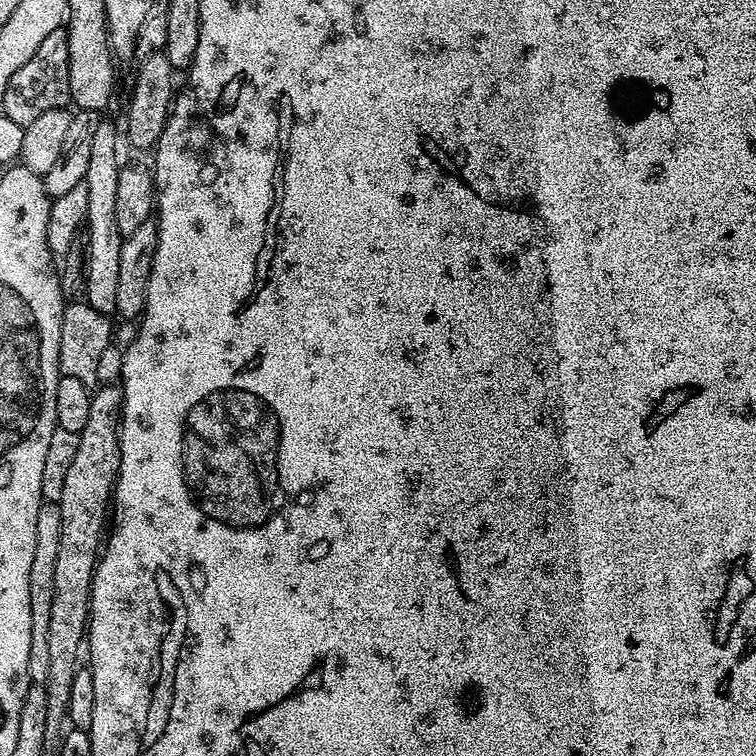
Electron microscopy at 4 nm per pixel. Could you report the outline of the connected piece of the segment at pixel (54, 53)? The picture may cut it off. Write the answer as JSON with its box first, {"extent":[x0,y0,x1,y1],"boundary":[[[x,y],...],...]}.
{"extent":[2,27,70,129],"boundary":[[[61,27],[54,30],[54,34],[49,34],[42,41],[42,46],[38,46],[38,50],[34,50],[30,62],[18,66],[18,70],[14,70],[10,82],[6,82],[6,94],[2,97],[3,115],[8,116],[10,122],[26,129],[30,126],[30,122],[34,122],[34,118],[38,118],[38,114],[46,114],[55,108],[65,107],[70,100],[68,92],[69,58],[67,34]]]}

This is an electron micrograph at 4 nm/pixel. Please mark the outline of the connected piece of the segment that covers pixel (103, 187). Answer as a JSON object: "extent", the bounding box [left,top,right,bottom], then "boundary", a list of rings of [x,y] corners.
{"extent":[84,120,123,316],"boundary":[[[101,120],[90,140],[90,159],[84,184],[87,186],[89,205],[87,206],[86,233],[86,269],[85,299],[92,308],[110,316],[116,312],[118,296],[118,272],[120,270],[120,252],[123,237],[117,228],[116,191],[121,161],[118,160],[119,129]]]}

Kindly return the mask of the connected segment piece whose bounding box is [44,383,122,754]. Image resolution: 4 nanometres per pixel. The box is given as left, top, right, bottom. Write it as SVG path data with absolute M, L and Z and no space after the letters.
M115 383L105 384L97 387L92 392L92 401L90 402L90 415L86 417L86 426L82 426L82 430L79 432L78 438L78 450L75 451L74 462L70 465L70 470L67 471L66 482L63 483L62 496L59 502L61 510L62 520L62 534L61 541L58 547L58 558L55 559L54 567L54 600L51 607L50 615L50 627L47 629L47 653L50 654L50 668L48 681L46 687L48 689L48 698L46 700L46 734L44 735L44 751L45 753L52 754L57 751L58 741L62 736L62 729L65 727L68 719L68 703L71 698L71 684L74 682L75 674L78 669L78 665L82 660L82 645L86 640L86 633L88 630L88 603L92 600L92 575L96 573L96 561L102 552L102 541L106 536L106 528L104 532L104 519L109 519L110 516L110 501L114 496L114 485L116 482L116 473L120 471L120 405L122 403L122 392Z

